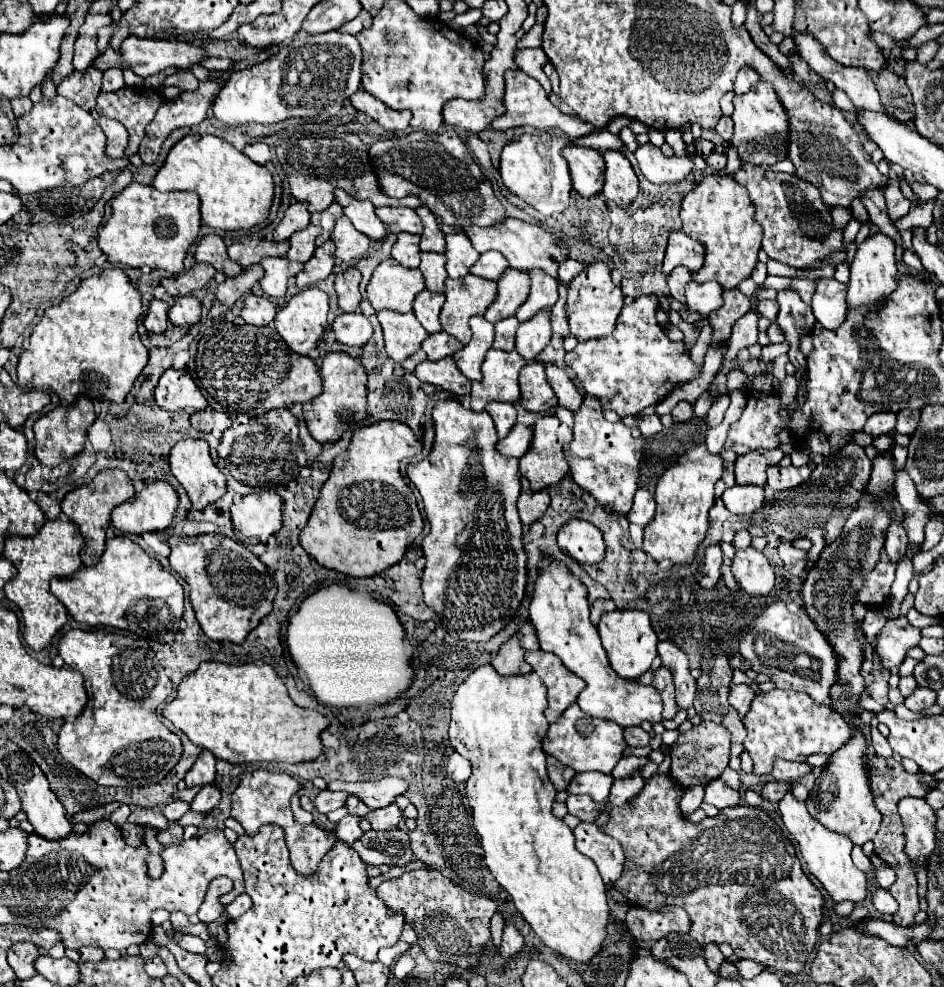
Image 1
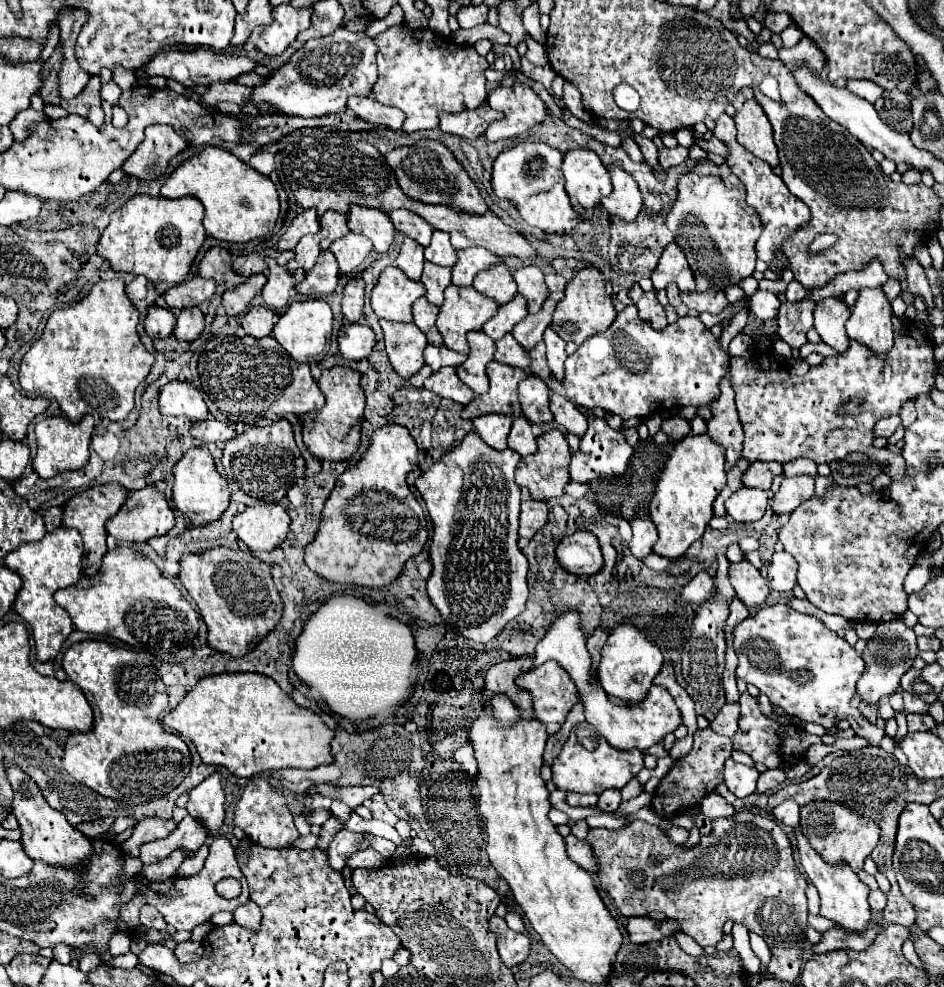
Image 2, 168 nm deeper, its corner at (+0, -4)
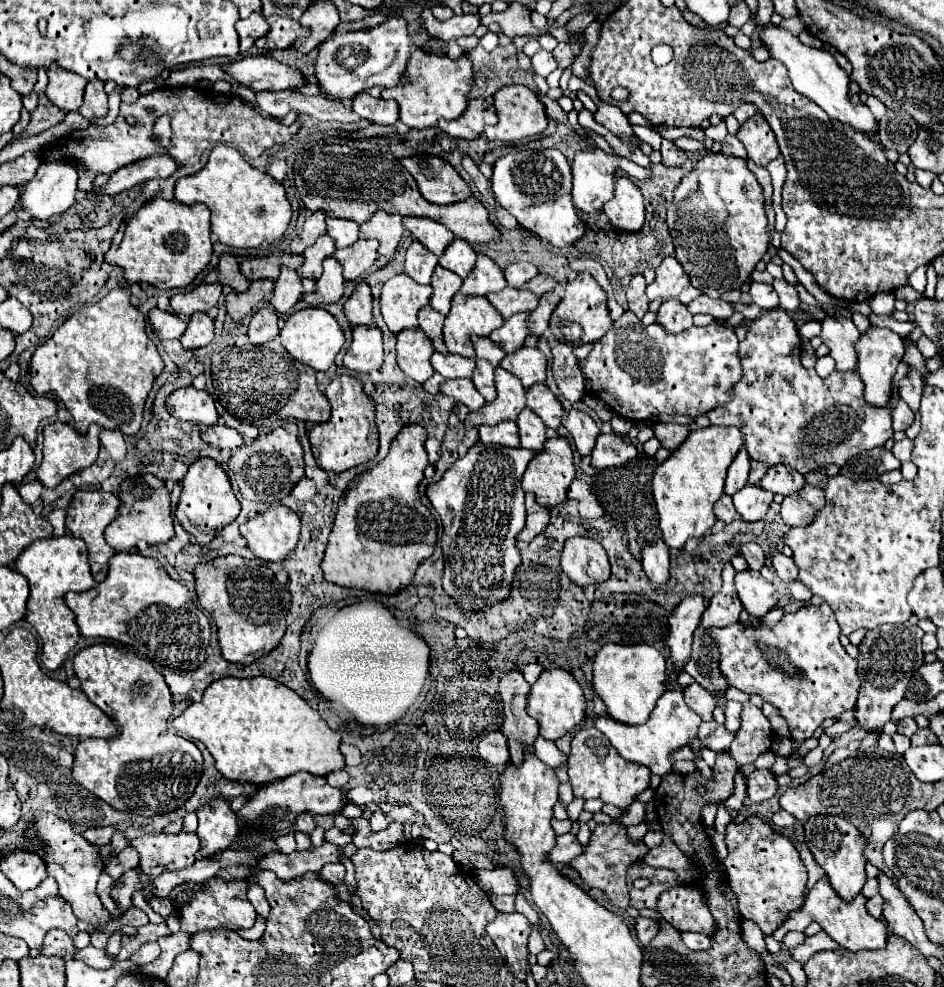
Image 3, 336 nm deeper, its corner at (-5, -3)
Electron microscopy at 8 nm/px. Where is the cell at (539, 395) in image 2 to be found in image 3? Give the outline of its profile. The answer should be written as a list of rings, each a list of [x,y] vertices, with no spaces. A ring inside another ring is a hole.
[[[536,383],[536,385],[532,385],[532,389],[528,389],[526,405],[544,421],[546,427],[558,429],[562,425],[564,407],[560,405],[558,397],[544,383]]]

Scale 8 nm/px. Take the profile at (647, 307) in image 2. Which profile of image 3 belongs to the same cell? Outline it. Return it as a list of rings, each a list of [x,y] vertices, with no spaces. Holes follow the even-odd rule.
[[[634,275],[632,283],[626,287],[628,307],[630,307],[630,311],[636,313],[638,319],[644,317],[644,313],[648,311],[648,305],[650,305],[650,301],[648,301],[648,297],[645,294],[646,286],[643,275]]]

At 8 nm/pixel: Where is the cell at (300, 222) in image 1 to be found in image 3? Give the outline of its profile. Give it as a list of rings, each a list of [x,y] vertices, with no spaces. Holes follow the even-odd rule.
[[[316,211],[316,213],[310,213],[304,221],[304,227],[300,231],[298,237],[292,239],[288,251],[290,253],[304,253],[306,247],[310,247],[324,231],[326,231],[326,223],[324,223],[326,215],[322,211]]]

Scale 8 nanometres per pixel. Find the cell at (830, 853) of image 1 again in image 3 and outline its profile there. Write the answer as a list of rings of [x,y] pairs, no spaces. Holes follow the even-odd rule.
[[[822,877],[814,889],[808,891],[806,903],[804,907],[798,911],[798,915],[790,915],[788,923],[779,927],[772,935],[776,942],[782,943],[784,936],[788,931],[804,931],[812,921],[820,923],[822,929],[836,941],[840,943],[840,947],[848,949],[848,951],[862,951],[862,949],[884,949],[886,939],[888,939],[888,931],[886,931],[886,923],[882,919],[876,919],[868,913],[866,909],[866,897],[864,895],[856,895],[852,901],[840,901],[840,897],[836,897],[834,889],[828,885],[828,877]]]

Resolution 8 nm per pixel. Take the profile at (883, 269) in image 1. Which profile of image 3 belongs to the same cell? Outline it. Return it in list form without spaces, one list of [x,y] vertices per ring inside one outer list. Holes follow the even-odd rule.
[[[870,325],[868,331],[860,333],[860,339],[856,341],[856,353],[858,353],[858,373],[866,385],[866,389],[864,389],[866,401],[874,407],[888,405],[892,375],[894,375],[896,365],[900,363],[900,359],[904,355],[902,339],[892,329],[880,329],[876,325]]]

